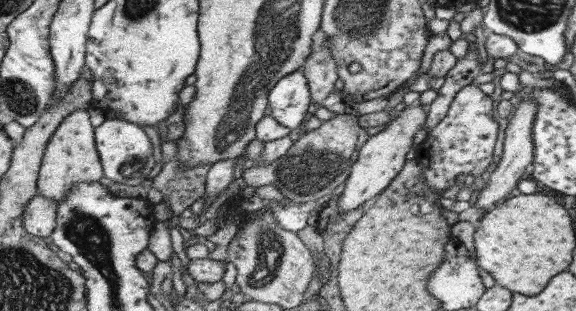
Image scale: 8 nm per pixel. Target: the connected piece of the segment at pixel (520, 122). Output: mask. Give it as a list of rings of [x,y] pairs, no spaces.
[[[531,96],[521,100],[515,114],[509,120],[505,130],[504,148],[502,158],[498,166],[493,166],[489,181],[481,186],[481,191],[477,195],[476,201],[472,203],[475,209],[485,209],[484,215],[489,210],[501,203],[501,199],[508,197],[512,190],[517,188],[521,179],[530,173],[530,168],[534,160],[534,143],[532,129],[534,126],[535,116],[537,113],[536,99]]]

